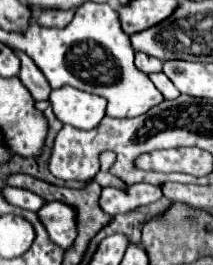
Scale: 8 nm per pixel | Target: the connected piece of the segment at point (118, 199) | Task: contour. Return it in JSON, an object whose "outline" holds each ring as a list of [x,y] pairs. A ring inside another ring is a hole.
{"outline":[[[136,183],[128,185],[126,189],[104,187],[100,195],[100,207],[104,209],[104,213],[114,217],[118,213],[128,213],[132,209],[140,209],[148,203],[154,203],[160,197],[162,197],[160,187],[150,183]]]}

